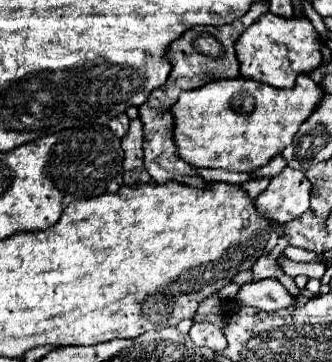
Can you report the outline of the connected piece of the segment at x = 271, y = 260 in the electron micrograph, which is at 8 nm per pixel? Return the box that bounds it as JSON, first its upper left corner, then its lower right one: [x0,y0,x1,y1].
[252,237,300,297]

